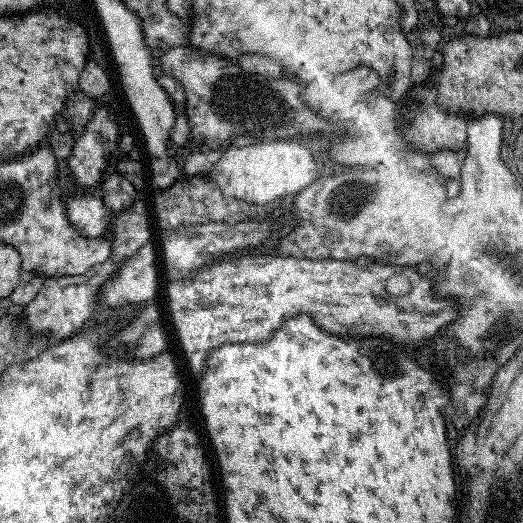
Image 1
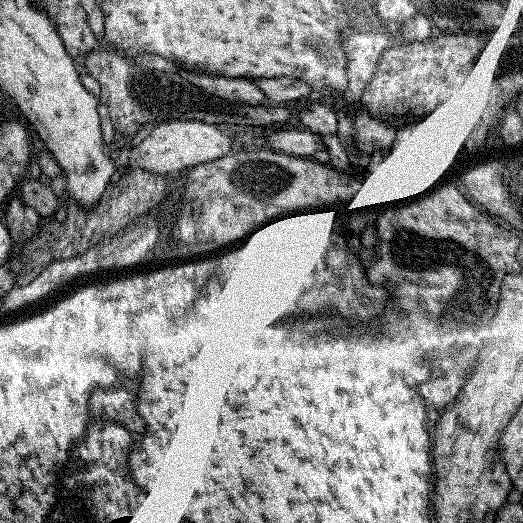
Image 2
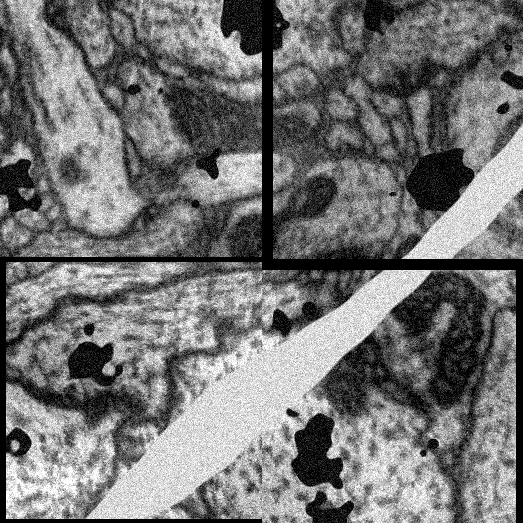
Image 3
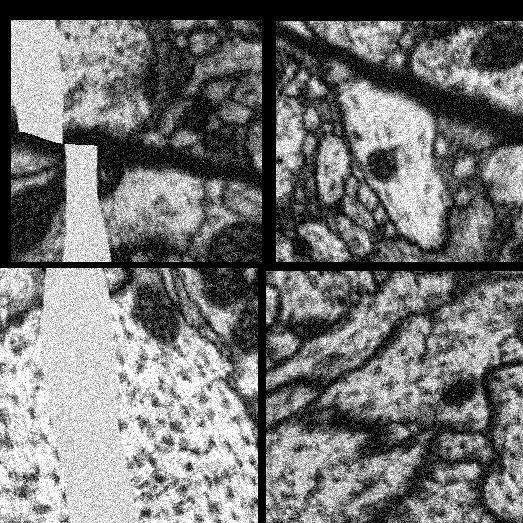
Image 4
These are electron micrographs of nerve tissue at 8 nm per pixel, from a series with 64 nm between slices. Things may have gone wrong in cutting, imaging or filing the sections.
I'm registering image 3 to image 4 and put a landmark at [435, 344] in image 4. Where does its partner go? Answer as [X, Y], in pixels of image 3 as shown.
[100, 319]

